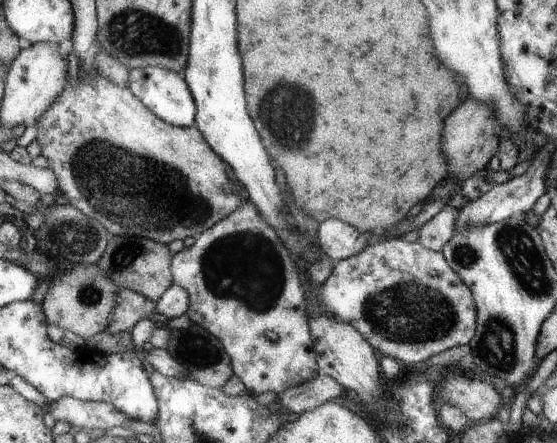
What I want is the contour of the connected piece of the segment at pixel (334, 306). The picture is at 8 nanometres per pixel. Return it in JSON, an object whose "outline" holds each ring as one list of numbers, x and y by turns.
{"outline":[[398,238,377,241,351,258,336,261,331,274,321,284,319,294,312,295,312,304,329,316,352,324,380,356,393,358,404,369,427,362,431,356,453,346,469,343,476,331,477,310,473,294,448,263,444,253]]}

